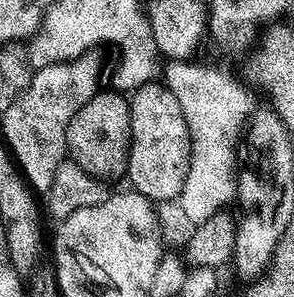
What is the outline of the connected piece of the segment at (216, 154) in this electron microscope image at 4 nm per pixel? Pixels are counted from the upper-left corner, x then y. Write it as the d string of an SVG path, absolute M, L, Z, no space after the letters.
M194 59L167 60L164 65L164 84L172 95L176 95L180 111L184 111L184 123L188 123L190 166L188 179L184 179L180 204L183 215L194 227L223 212L226 204L235 200L240 146L244 141L244 130L256 108L255 94L249 84L241 85L232 74L212 65L197 65L196 62Z

